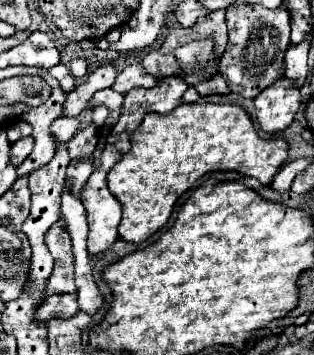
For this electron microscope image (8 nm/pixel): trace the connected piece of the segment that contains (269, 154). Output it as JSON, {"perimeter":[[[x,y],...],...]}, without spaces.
{"perimeter":[[[182,103],[168,115],[148,113],[130,137],[130,151],[110,169],[108,189],[122,205],[120,239],[142,243],[170,219],[174,203],[210,171],[238,171],[270,185],[288,157],[284,139],[260,139],[242,107]]]}

